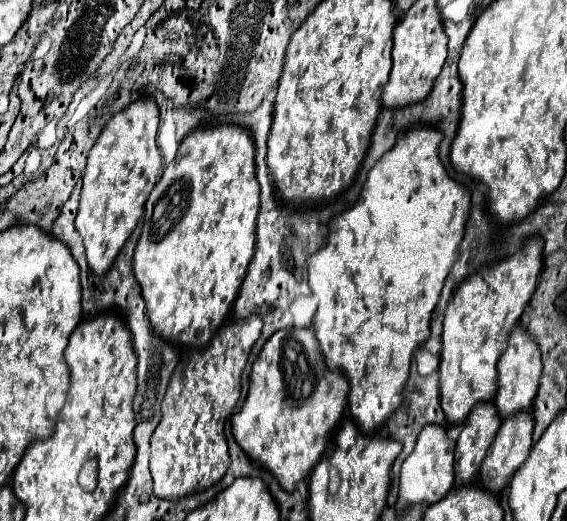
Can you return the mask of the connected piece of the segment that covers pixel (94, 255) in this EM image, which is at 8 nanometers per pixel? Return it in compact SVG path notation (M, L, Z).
M143 96L107 122L89 152L75 228L85 242L89 268L97 276L105 274L115 262L119 250L143 216L145 202L157 184L161 170L161 154L155 142L157 128L159 108L151 96Z

